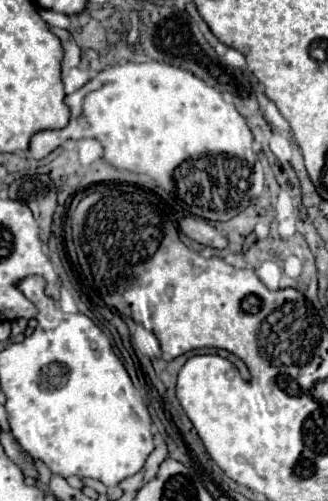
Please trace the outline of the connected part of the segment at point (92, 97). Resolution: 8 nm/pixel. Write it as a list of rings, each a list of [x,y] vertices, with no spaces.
[[[151,60],[151,62],[141,62],[141,64],[125,62],[125,64],[111,66],[103,72],[99,72],[95,78],[91,78],[83,88],[69,94],[65,98],[65,102],[71,110],[69,124],[61,130],[35,132],[29,142],[29,148],[27,148],[29,158],[41,160],[69,138],[71,140],[95,138],[103,144],[105,160],[109,164],[113,164],[115,168],[125,168],[125,170],[131,170],[137,174],[145,174],[145,176],[153,178],[157,182],[157,186],[161,186],[165,190],[175,188],[173,172],[187,158],[195,158],[201,154],[223,154],[225,152],[229,156],[247,160],[249,166],[253,166],[253,162],[257,158],[255,152],[251,150],[253,134],[247,128],[245,118],[237,112],[237,108],[233,104],[225,102],[221,92],[207,86],[201,78],[193,76],[191,72],[187,72],[183,68],[167,64],[167,62]]]

